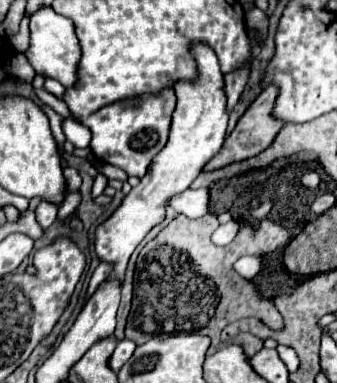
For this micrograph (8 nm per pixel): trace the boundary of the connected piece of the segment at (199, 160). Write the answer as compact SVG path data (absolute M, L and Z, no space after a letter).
M195 46L195 60L199 66L199 82L177 82L177 110L173 114L171 134L165 148L155 156L147 174L141 182L131 188L131 192L123 198L119 208L95 230L95 254L101 262L113 264L107 280L119 280L123 284L123 276L127 270L127 262L139 242L147 236L147 232L165 220L165 206L171 196L187 190L191 182L201 174L203 166L221 150L227 128L227 110L223 98L223 74L219 74L219 64L213 50L205 46Z

